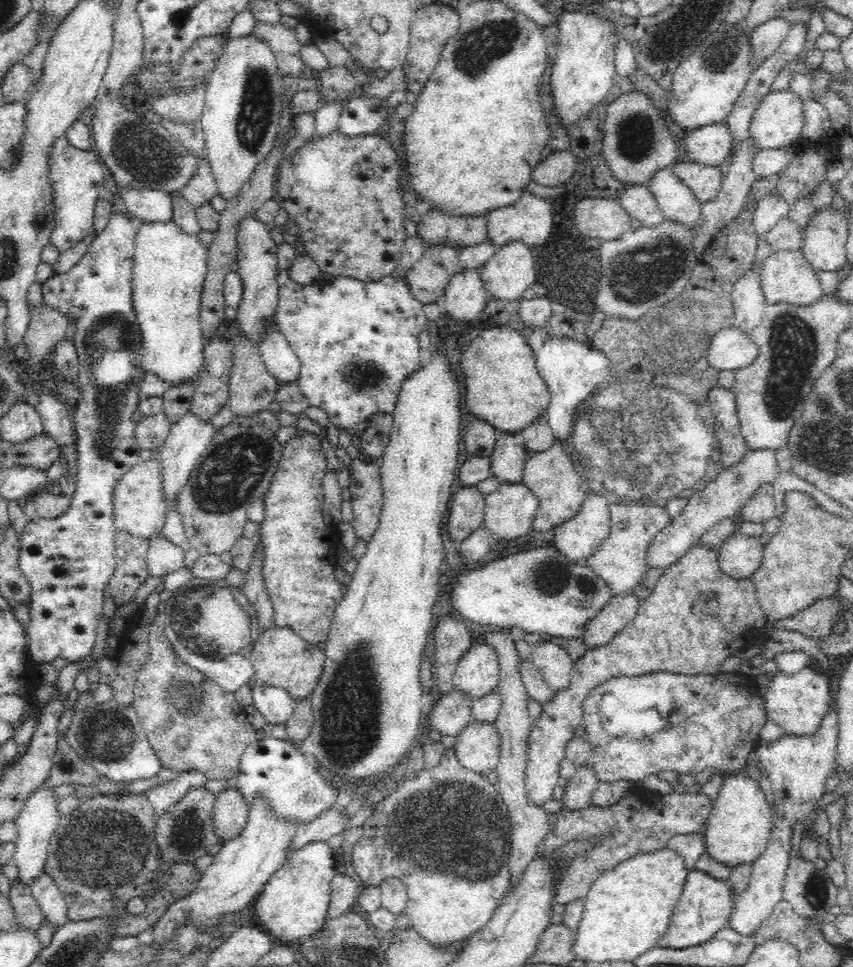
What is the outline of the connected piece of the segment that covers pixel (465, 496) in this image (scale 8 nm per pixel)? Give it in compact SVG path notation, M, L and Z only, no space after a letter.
M463 485L451 496L447 531L458 544L476 530L485 516L485 494L477 485Z

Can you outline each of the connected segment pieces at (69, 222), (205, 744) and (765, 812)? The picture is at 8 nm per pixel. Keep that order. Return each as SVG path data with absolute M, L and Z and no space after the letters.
M67 136L54 142L54 148L50 152L50 183L54 187L56 226L50 244L60 252L76 246L93 230L94 210L104 184L102 163L96 152L72 146Z
M161 607L149 623L149 647L150 656L138 673L131 705L136 709L142 728L152 749L162 761L163 768L174 768L181 773L200 770L210 781L236 777L245 751L256 741L256 730L245 721L245 709L240 707L234 694L178 657L164 633L164 613Z
M740 770L725 774L722 788L713 801L713 810L707 821L705 850L730 868L741 862L752 863L766 850L773 829L772 812L758 780L746 776Z

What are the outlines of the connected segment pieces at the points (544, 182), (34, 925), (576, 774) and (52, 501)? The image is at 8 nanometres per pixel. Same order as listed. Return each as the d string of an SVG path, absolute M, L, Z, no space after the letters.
M553 151L538 161L531 172L531 179L542 186L556 186L574 175L576 166L572 152Z
M14 880L11 882L10 893L7 897L13 906L17 922L36 931L44 920L44 913L33 897L31 886L22 880Z
M586 765L573 769L570 782L565 787L563 808L578 810L591 804L593 793L601 782L593 771L594 768Z
M48 492L24 498L22 508L28 520L60 516L68 507L71 497L65 493L54 495Z

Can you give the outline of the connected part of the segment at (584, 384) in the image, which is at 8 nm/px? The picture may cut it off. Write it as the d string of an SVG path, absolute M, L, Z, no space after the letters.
M545 333L544 344L535 351L536 366L546 385L550 389L551 402L544 416L554 431L554 438L566 442L573 430L574 414L578 406L589 398L596 386L610 374L610 359L600 349L595 349L589 342L578 342L570 336L553 336Z

